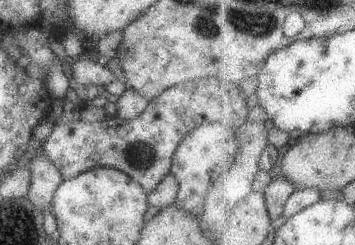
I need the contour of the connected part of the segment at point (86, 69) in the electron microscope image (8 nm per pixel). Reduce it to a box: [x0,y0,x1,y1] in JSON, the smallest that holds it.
[70,56,117,88]

